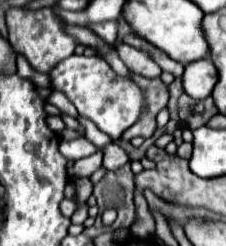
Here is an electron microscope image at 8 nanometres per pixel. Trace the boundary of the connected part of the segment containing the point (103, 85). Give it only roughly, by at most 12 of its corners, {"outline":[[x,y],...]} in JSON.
{"outline":[[99,55],[49,75],[113,141],[137,123],[143,89]]}

